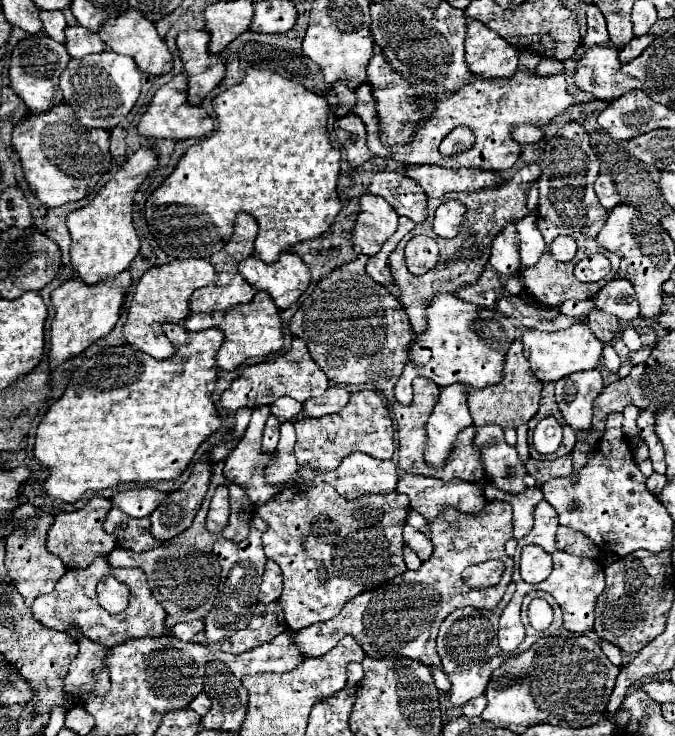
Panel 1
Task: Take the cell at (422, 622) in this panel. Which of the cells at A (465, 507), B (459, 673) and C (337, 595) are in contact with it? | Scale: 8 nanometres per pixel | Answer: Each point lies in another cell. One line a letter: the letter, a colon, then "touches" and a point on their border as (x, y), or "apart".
A: touches (460, 513)
B: touches (455, 610)
C: touches (349, 600)

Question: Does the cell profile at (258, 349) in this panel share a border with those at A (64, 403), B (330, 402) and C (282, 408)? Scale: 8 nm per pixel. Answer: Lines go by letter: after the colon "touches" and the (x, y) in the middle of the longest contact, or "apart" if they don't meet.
A: touches (206, 329)
B: apart
C: apart

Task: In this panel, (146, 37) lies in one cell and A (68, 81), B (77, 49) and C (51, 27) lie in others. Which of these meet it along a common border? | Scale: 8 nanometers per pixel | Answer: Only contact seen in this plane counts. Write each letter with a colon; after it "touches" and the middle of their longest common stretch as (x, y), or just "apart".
A: touches (130, 56)
B: touches (103, 41)
C: apart

